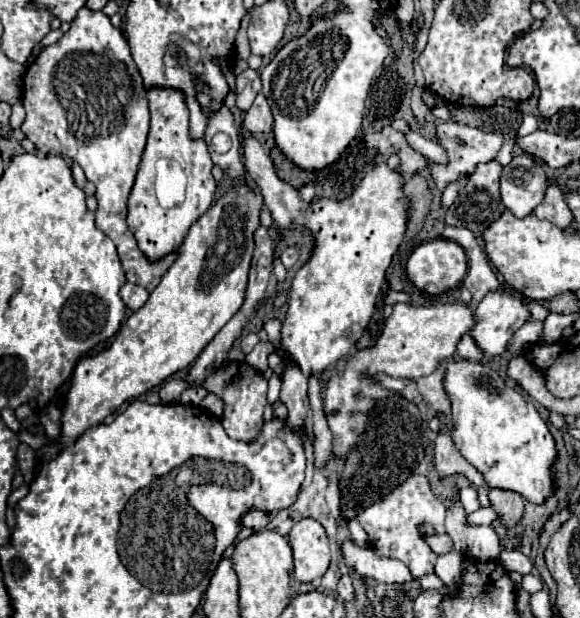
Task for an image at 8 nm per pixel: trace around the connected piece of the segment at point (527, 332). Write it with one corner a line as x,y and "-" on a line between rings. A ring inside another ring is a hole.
528,322
522,328
518,328
510,340
510,348
512,352
520,354
520,350
524,348
526,342
538,342
542,338
542,324
540,322

